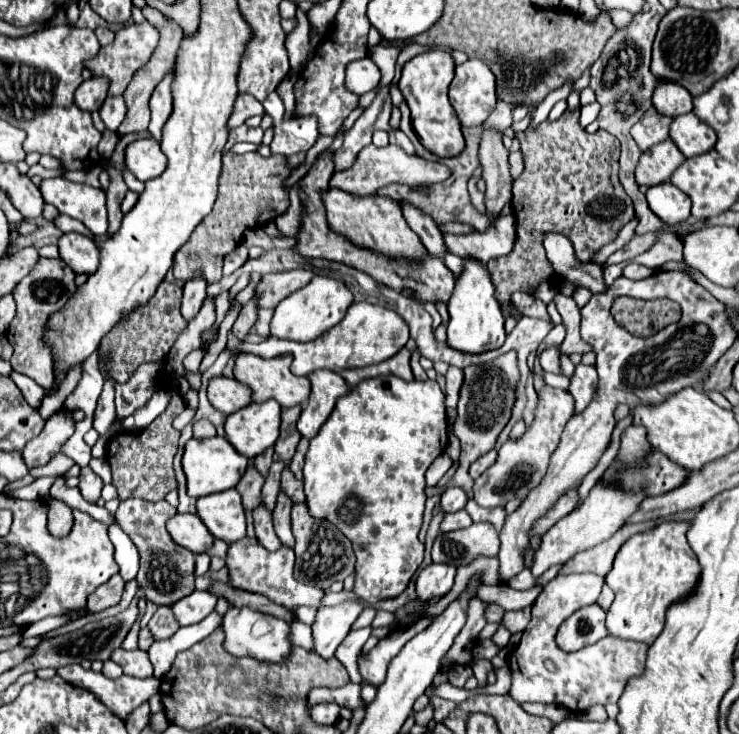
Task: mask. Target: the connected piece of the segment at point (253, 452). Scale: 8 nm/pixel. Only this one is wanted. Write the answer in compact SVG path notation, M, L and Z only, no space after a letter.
M265 400L261 404L251 402L243 410L227 416L227 440L237 448L239 454L255 458L275 444L279 436L279 414L281 406L275 400Z

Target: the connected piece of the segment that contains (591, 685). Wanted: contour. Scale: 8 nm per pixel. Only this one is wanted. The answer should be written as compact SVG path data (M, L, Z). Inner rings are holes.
M593 573L571 574L553 578L533 602L533 618L523 632L519 646L511 652L509 668L513 684L509 694L519 704L543 702L567 708L573 714L583 714L595 704L617 702L625 682L631 676L643 674L647 662L647 646L643 642L621 640L605 636L603 640L585 646L577 652L565 652L557 646L555 636L559 626L575 610L597 602L605 583L604 578Z

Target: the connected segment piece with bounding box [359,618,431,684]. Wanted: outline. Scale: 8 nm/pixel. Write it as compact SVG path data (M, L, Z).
M423 618L419 622L415 622L411 628L395 628L389 636L385 636L383 640L379 640L379 644L369 650L367 654L359 656L359 672L361 676L371 682L371 684L381 684L385 680L385 672L387 666L391 662L391 658L395 658L399 654L399 650L417 634L421 632L425 626L429 626L431 618Z

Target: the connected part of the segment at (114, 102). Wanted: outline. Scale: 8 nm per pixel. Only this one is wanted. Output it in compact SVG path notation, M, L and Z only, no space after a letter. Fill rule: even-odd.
M109 96L109 98L103 102L99 114L101 114L101 120L105 122L105 126L107 126L109 130L117 130L119 124L123 122L125 114L127 114L127 106L125 106L123 96Z

